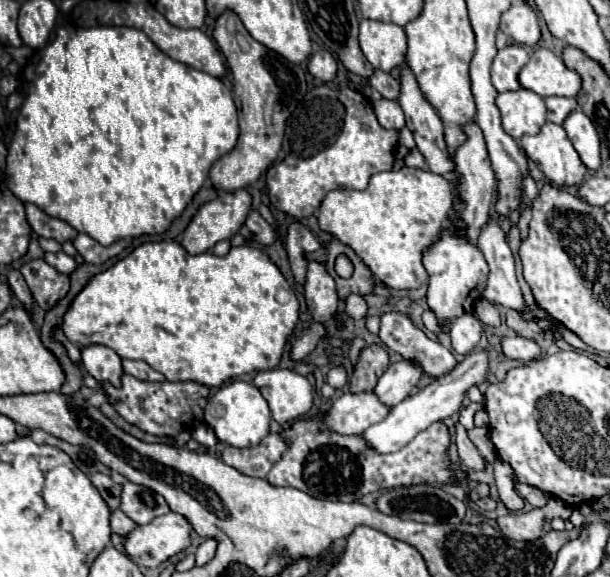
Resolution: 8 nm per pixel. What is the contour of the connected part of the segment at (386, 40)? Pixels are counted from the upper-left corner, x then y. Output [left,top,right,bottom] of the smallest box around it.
[360,19,406,71]

